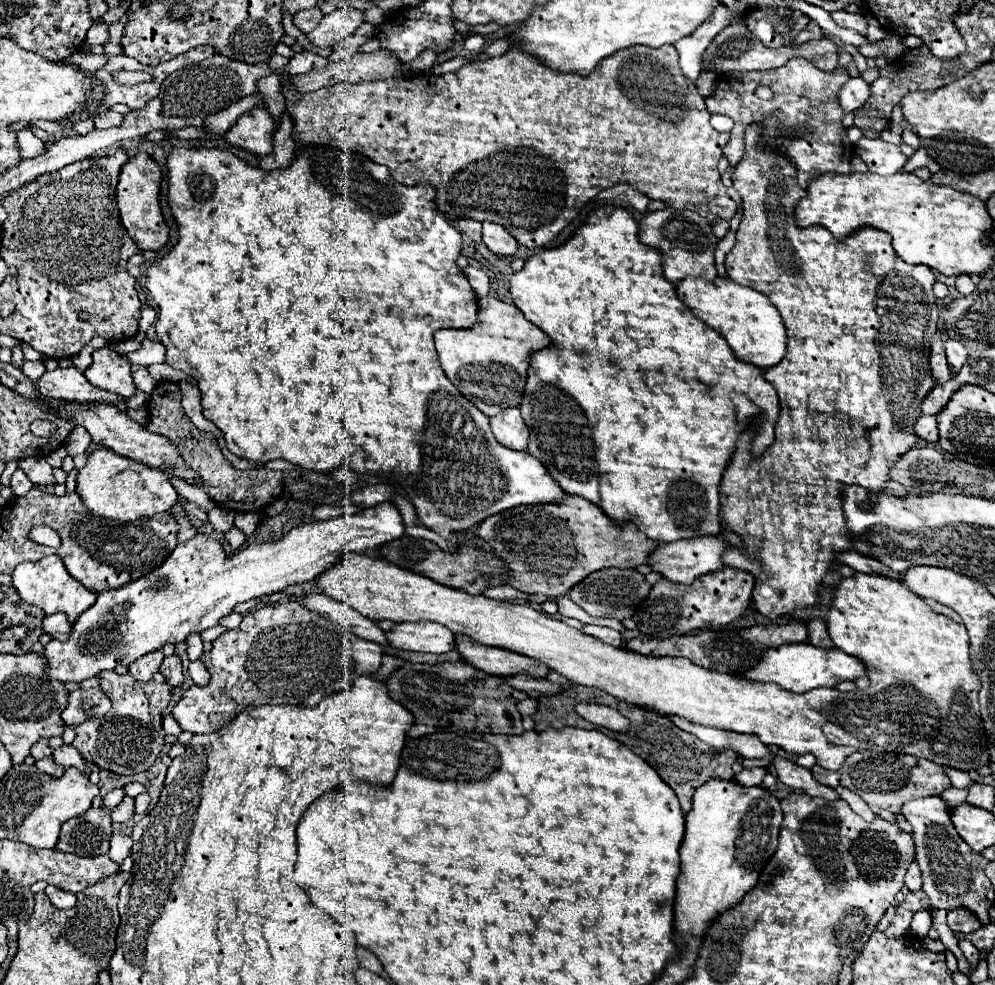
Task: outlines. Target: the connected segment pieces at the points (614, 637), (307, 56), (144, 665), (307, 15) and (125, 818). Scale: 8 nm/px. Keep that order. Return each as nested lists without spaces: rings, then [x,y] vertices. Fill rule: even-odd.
[[[583,626],[581,628],[583,634],[589,634],[605,644],[611,644],[611,646],[623,646],[625,640],[621,638],[621,634],[617,630],[611,630],[611,628],[601,628],[601,626]]]
[[[303,50],[295,54],[285,66],[283,74],[305,74],[314,67],[322,67],[328,64],[328,59],[314,54],[310,51]]]
[[[151,652],[151,654],[145,654],[141,660],[135,660],[135,662],[129,666],[129,672],[133,674],[135,680],[142,682],[149,681],[159,670],[163,658],[165,658],[163,652]]]
[[[307,8],[307,10],[301,10],[301,12],[293,14],[293,24],[303,34],[307,34],[307,32],[311,32],[311,30],[317,28],[317,24],[321,22],[321,18],[323,18],[323,14],[321,14],[319,8]]]
[[[125,796],[123,802],[117,808],[113,808],[113,812],[111,812],[113,822],[129,822],[133,818],[133,804],[135,804],[135,800]]]

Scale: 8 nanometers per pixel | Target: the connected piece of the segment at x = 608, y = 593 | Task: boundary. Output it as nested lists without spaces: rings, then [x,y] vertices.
[[[605,568],[589,574],[583,582],[579,582],[571,592],[569,598],[579,604],[587,614],[599,616],[599,618],[631,618],[635,612],[635,606],[639,606],[645,596],[649,594],[651,584],[645,582],[645,578],[637,570],[621,570],[621,568]]]

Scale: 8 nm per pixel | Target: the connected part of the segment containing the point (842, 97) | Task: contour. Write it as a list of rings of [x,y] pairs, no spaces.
[[[861,76],[849,78],[839,90],[839,102],[845,112],[859,110],[867,102],[867,98],[869,98],[869,84],[861,80]]]

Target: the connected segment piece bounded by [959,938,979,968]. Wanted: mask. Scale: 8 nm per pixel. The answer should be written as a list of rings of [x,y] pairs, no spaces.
[[[963,938],[961,942],[959,942],[959,946],[961,946],[961,950],[963,950],[963,954],[965,954],[965,958],[969,960],[969,964],[975,968],[977,966],[977,962],[979,962],[979,950],[967,940],[967,938]]]

